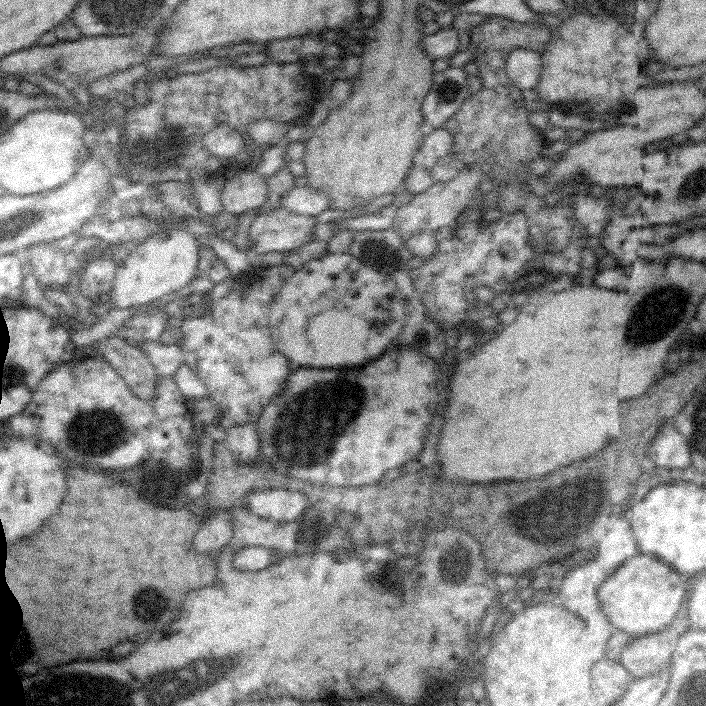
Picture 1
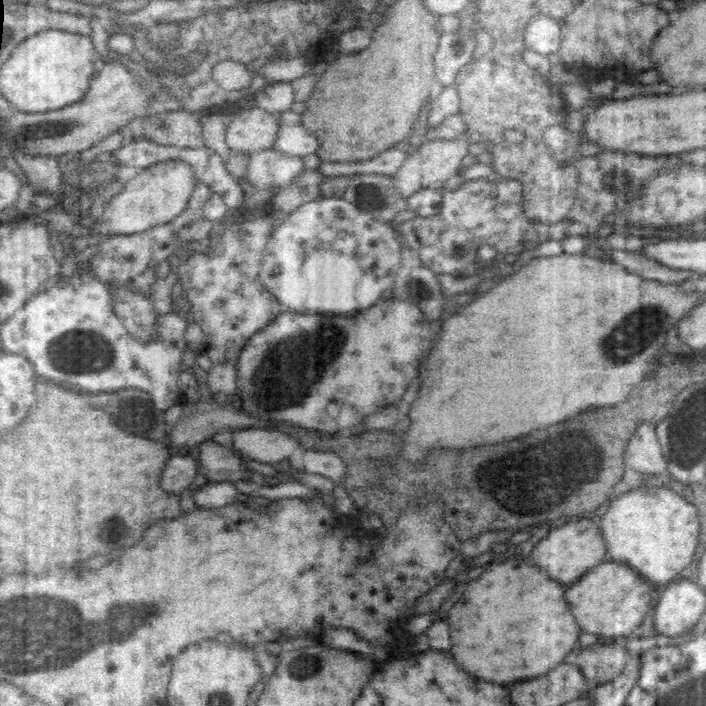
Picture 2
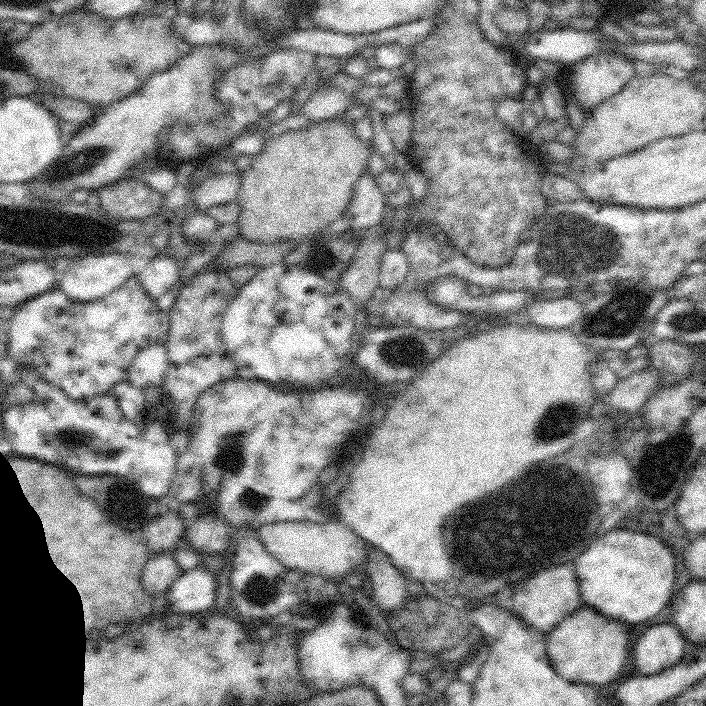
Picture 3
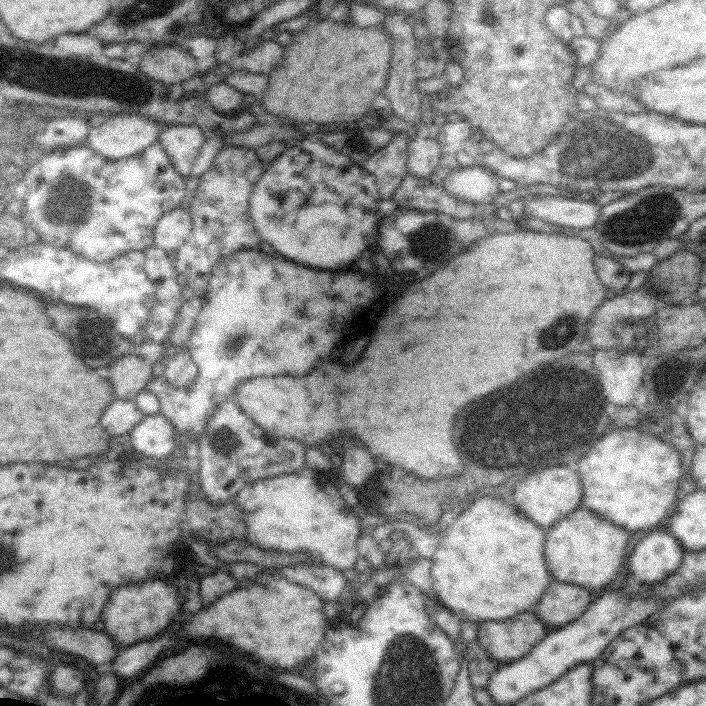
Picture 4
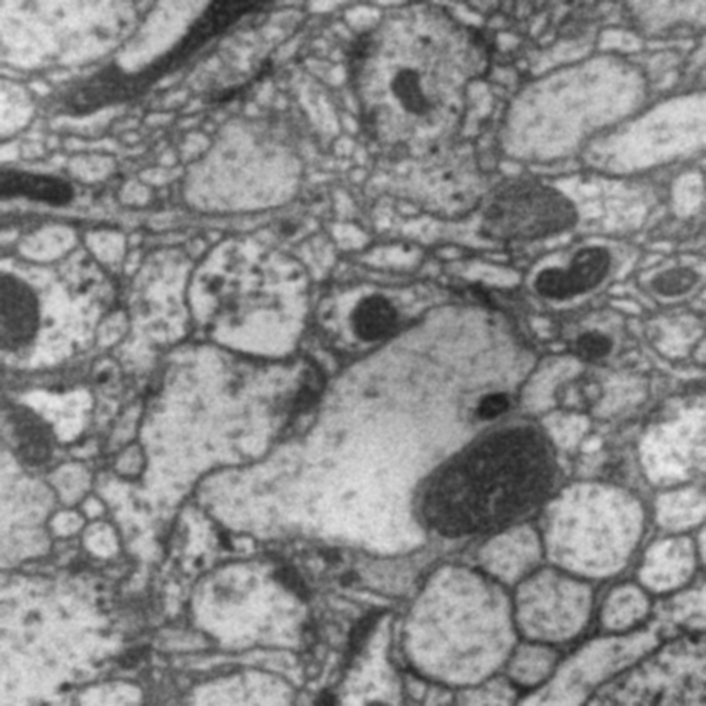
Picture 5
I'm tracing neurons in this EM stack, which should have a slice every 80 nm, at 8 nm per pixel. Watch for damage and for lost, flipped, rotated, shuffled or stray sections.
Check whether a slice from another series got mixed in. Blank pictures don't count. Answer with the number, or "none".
none

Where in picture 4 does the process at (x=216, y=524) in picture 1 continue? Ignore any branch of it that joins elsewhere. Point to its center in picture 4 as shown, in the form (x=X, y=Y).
(x=121, y=416)

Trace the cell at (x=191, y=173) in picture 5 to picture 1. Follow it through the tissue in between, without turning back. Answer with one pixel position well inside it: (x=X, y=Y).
(x=365, y=148)

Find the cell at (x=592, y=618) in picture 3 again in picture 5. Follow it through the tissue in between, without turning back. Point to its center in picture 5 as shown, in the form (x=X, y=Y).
(x=552, y=607)

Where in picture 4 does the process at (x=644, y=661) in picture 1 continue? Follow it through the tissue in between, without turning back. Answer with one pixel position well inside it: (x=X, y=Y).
(x=561, y=606)

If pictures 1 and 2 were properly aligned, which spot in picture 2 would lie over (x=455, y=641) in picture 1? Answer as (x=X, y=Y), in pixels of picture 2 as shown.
(x=418, y=594)

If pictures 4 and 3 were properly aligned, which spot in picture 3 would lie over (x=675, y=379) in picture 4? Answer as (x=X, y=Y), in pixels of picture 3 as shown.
(x=666, y=467)

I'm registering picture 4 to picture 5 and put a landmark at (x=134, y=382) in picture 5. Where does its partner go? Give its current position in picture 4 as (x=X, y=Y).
(x=193, y=285)

